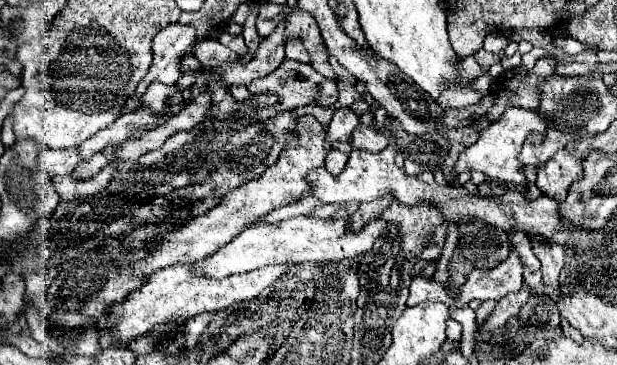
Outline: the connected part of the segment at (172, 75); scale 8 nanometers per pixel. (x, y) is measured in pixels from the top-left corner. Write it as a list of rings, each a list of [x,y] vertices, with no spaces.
[[[170,24],[162,32],[158,32],[152,40],[152,52],[154,62],[146,74],[146,78],[140,82],[136,96],[126,102],[126,108],[132,110],[136,106],[136,98],[144,92],[144,88],[158,80],[158,82],[176,82],[180,78],[180,64],[182,54],[186,54],[196,44],[196,30],[186,24]]]

